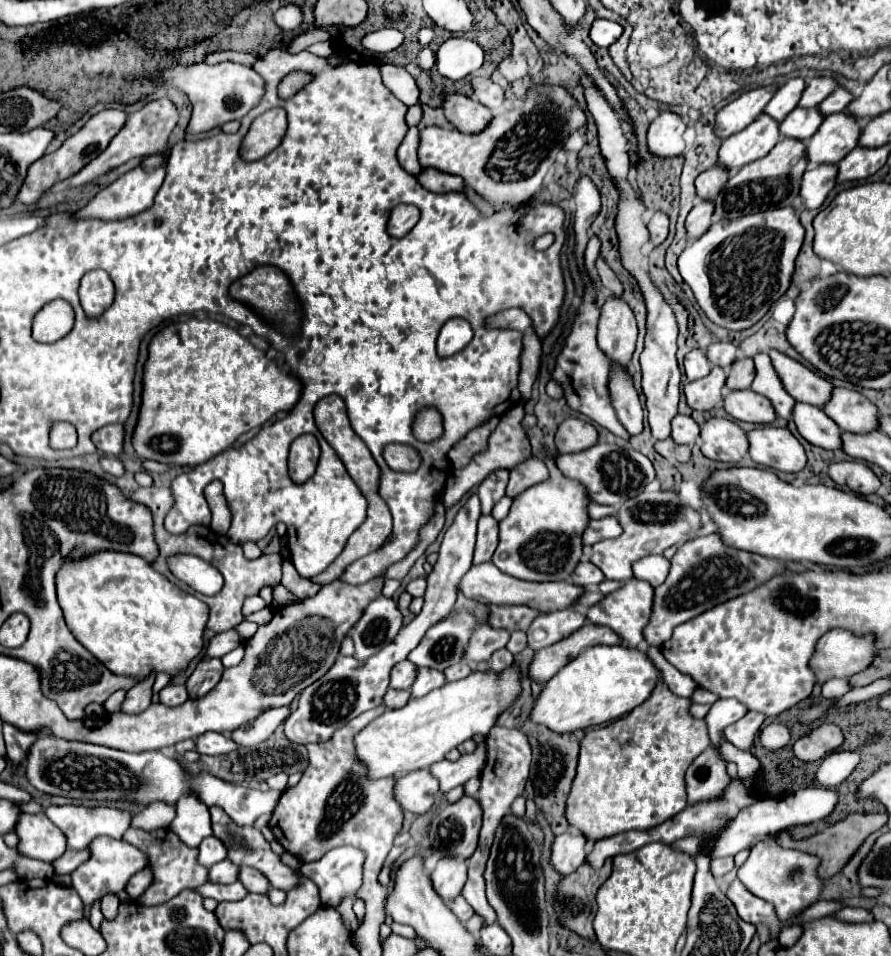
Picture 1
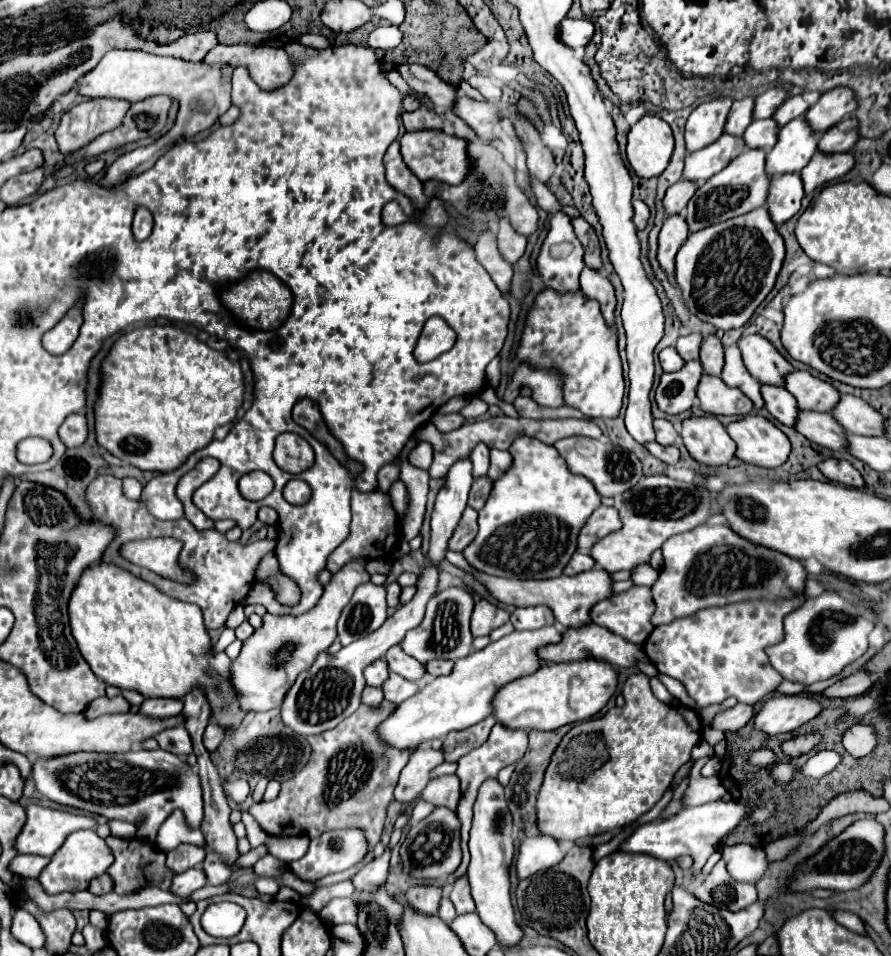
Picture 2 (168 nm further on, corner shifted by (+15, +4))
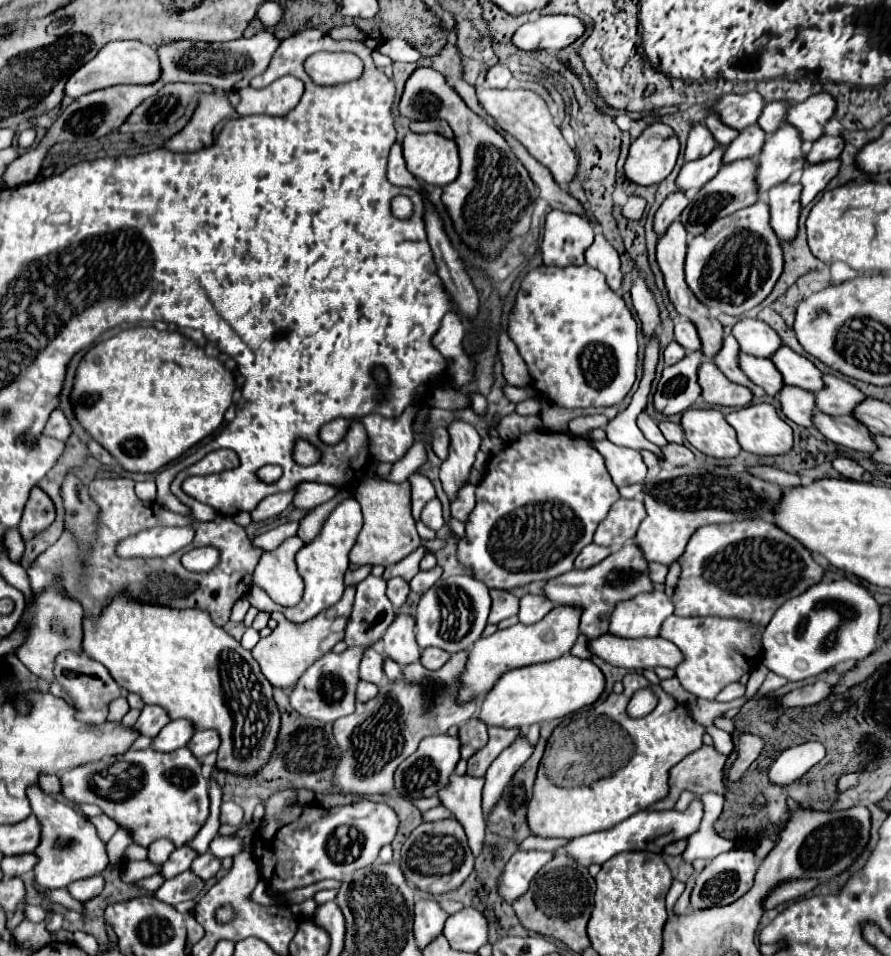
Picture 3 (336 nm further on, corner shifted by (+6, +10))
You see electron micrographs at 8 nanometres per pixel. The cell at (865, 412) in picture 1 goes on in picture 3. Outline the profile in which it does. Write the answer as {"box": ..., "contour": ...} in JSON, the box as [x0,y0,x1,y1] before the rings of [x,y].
{"box":[771,345,823,393],"contour":[[[785,345],[779,347],[771,355],[771,361],[787,385],[795,385],[795,387],[807,389],[811,393],[815,393],[823,387],[823,381],[821,381],[823,373],[807,357],[795,353],[795,351],[789,351],[789,347],[785,347]]]}

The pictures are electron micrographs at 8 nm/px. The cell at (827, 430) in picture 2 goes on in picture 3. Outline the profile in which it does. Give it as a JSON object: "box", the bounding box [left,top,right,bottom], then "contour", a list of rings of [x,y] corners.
{"box":[777,385,817,427],"contour":[[[783,385],[783,389],[777,393],[777,399],[781,403],[781,411],[787,419],[791,419],[797,425],[803,427],[811,427],[811,415],[817,413],[815,407],[815,399],[813,393],[801,389],[801,387],[787,387]]]}

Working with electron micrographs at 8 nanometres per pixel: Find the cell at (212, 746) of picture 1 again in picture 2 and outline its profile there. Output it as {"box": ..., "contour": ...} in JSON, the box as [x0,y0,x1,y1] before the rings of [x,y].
{"box":[156,725,192,755],"contour":[[[178,725],[178,727],[158,733],[156,741],[160,743],[162,749],[172,751],[174,755],[190,755],[192,753],[192,739],[184,725]]]}

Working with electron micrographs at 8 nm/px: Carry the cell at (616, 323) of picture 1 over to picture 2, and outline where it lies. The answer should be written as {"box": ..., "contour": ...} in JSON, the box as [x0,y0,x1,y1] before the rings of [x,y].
{"box":[580,267,616,329],"contour":[[[584,267],[582,275],[580,275],[580,287],[582,287],[584,297],[600,303],[600,311],[602,311],[602,317],[604,317],[606,325],[610,329],[614,329],[614,305],[616,305],[616,299],[614,299],[612,283],[600,271]]]}

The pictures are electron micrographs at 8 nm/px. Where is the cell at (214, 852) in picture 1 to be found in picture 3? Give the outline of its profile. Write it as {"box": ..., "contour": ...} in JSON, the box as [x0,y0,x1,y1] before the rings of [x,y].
{"box":[161,847,197,879],"contour":[[[177,847],[177,849],[171,853],[171,857],[161,865],[161,875],[163,875],[165,879],[173,879],[175,875],[187,871],[189,865],[191,865],[191,861],[193,861],[195,857],[197,857],[197,853],[195,853],[193,849],[189,849],[189,847]]]}

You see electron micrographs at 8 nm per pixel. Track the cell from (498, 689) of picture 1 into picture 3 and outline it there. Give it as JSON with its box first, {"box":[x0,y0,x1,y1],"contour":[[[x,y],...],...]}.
{"box":[459,605,581,703],"contour":[[[557,605],[553,611],[549,611],[539,623],[533,625],[523,625],[517,623],[507,629],[495,631],[491,637],[481,637],[473,649],[469,651],[469,661],[459,677],[461,687],[459,687],[459,703],[467,703],[471,699],[485,697],[489,689],[497,683],[497,679],[511,669],[525,667],[531,663],[543,663],[543,661],[553,661],[557,657],[569,655],[571,647],[577,641],[579,635],[579,617],[581,617],[581,607],[575,605]]]}

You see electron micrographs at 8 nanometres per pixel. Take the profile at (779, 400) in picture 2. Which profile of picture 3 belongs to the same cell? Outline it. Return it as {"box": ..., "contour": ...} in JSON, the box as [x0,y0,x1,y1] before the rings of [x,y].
{"box":[739,351,783,395],"contour":[[[739,351],[739,369],[755,383],[761,385],[769,395],[777,395],[777,391],[783,385],[783,379],[779,375],[779,371],[773,367],[771,359],[761,359],[761,357],[753,357],[753,355],[745,355]]]}

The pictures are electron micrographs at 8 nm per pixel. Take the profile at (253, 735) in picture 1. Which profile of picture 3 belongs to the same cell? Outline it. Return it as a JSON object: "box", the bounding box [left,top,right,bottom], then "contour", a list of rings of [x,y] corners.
{"box":[187,729,219,759],"contour":[[[211,729],[209,731],[195,731],[193,739],[189,739],[189,743],[187,743],[187,749],[191,749],[191,753],[197,759],[205,757],[211,751],[217,751],[217,747],[219,747],[219,735]]]}

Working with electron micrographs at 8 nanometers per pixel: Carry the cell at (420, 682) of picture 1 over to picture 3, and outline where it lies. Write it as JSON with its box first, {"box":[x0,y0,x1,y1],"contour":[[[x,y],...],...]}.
{"box":[381,613,421,665],"contour":[[[407,613],[395,615],[381,643],[383,643],[385,655],[397,661],[399,665],[409,665],[419,661],[421,649],[417,647],[417,641],[415,641],[415,617]]]}

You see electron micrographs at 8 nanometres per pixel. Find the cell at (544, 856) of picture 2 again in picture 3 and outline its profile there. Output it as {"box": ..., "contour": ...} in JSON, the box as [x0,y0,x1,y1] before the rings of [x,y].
{"box":[499,851,551,903],"contour":[[[517,851],[505,863],[505,869],[499,877],[499,895],[503,901],[513,903],[527,889],[537,871],[551,861],[549,851]]]}

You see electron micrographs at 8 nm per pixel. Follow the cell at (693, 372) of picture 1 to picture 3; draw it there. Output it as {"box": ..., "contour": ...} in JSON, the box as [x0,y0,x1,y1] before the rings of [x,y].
{"box":[663,341,685,365],"contour":[[[673,341],[673,343],[667,345],[663,357],[665,357],[665,365],[675,365],[677,361],[681,361],[681,359],[685,357],[685,349],[683,349],[679,343]]]}

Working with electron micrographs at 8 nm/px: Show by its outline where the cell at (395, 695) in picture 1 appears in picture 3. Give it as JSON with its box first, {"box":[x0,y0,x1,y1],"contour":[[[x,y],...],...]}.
{"box":[357,681,379,701],"contour":[[[361,681],[357,685],[357,701],[369,701],[369,699],[373,699],[377,695],[377,691],[379,691],[377,685],[367,683],[367,681]]]}

